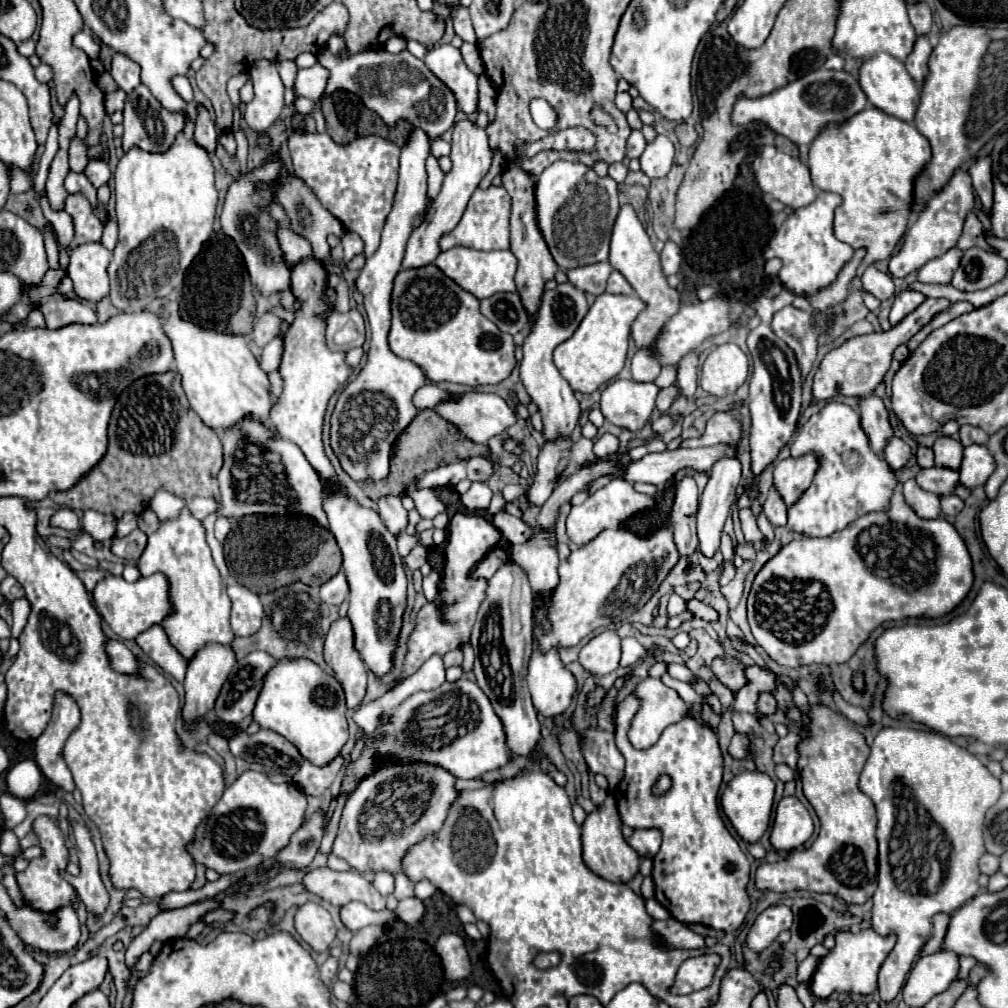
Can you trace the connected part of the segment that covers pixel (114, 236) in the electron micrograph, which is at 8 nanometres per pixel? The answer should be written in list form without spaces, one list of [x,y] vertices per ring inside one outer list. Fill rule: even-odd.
[[[96,211],[96,215],[102,219],[102,223],[104,223],[104,235],[102,235],[102,245],[108,249],[108,251],[112,251],[114,247],[116,247],[116,243],[118,243],[118,225],[112,221],[112,219],[106,219],[100,211]]]

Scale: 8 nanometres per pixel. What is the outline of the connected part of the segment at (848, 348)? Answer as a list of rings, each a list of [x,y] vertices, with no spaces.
[[[926,299],[918,309],[914,309],[906,319],[902,319],[890,331],[852,337],[842,347],[830,351],[824,357],[824,361],[820,363],[818,373],[814,377],[814,385],[812,385],[814,399],[818,399],[818,401],[830,401],[834,395],[850,395],[850,397],[870,395],[882,383],[886,371],[890,369],[894,349],[898,345],[902,345],[902,343],[908,343],[908,339],[914,333],[918,333],[926,323],[930,323],[930,319],[936,313],[946,311],[950,305],[952,305],[952,301],[948,301],[948,299]]]

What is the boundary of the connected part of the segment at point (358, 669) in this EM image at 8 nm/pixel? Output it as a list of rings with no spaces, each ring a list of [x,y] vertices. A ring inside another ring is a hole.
[[[340,617],[330,625],[324,643],[324,659],[344,687],[348,707],[356,709],[366,693],[366,665],[354,647],[354,633],[348,617]]]

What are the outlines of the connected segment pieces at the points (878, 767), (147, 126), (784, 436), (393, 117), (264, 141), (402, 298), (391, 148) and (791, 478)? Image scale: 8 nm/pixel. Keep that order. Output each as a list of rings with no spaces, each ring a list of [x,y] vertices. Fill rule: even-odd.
[[[886,727],[886,729],[882,729],[882,731],[876,735],[876,739],[874,739],[874,743],[872,743],[870,749],[872,749],[872,751],[870,751],[870,757],[868,757],[868,761],[866,761],[866,765],[864,765],[862,773],[860,773],[860,789],[874,801],[874,805],[876,805],[876,815],[878,815],[876,839],[878,839],[878,845],[880,845],[880,855],[878,855],[878,889],[876,889],[876,893],[874,893],[874,897],[872,897],[872,903],[874,903],[874,907],[872,907],[872,929],[874,929],[878,935],[884,935],[884,937],[888,937],[888,935],[892,935],[892,933],[896,935],[896,945],[894,945],[894,949],[890,951],[890,955],[886,957],[886,961],[882,963],[880,973],[878,973],[878,991],[880,991],[880,999],[882,999],[882,1001],[892,1001],[892,999],[896,997],[896,993],[900,993],[900,989],[902,989],[902,985],[904,985],[904,981],[906,981],[906,975],[908,975],[908,971],[912,969],[912,963],[914,963],[914,959],[916,959],[920,947],[932,937],[932,917],[934,917],[936,913],[952,913],[952,911],[956,911],[960,905],[964,905],[968,899],[972,899],[972,897],[978,893],[978,889],[980,889],[980,887],[978,887],[978,877],[980,877],[978,859],[984,855],[982,823],[984,823],[986,811],[998,801],[1002,789],[1000,789],[1000,781],[998,781],[994,775],[990,775],[990,771],[982,765],[982,761],[980,761],[978,757],[974,757],[968,749],[962,749],[962,747],[954,745],[948,737],[938,735],[938,733],[932,733],[932,731],[916,731],[916,729],[906,729],[906,727]],[[928,819],[932,819],[932,823],[938,823],[938,825],[940,825],[940,829],[942,829],[942,833],[944,833],[944,835],[940,835],[940,839],[926,835],[926,833],[928,833]],[[936,863],[938,863],[938,867],[940,867],[940,881],[938,881],[938,883],[936,883],[936,877],[932,877],[932,869],[934,869]]]
[[[140,85],[138,89],[134,89],[128,99],[126,99],[126,107],[124,107],[124,151],[128,151],[130,147],[138,145],[140,149],[144,151],[150,151],[150,153],[162,153],[166,151],[172,143],[174,143],[174,137],[178,131],[184,129],[184,113],[172,113],[168,109],[164,109],[160,105],[160,101],[150,93],[150,89],[146,85]]]
[[[782,287],[780,295],[776,297],[764,297],[760,295],[756,301],[752,301],[754,311],[758,311],[762,323],[748,333],[746,345],[752,355],[752,377],[750,377],[750,393],[748,393],[748,405],[752,415],[752,433],[750,433],[750,447],[752,447],[752,471],[760,475],[780,453],[780,449],[790,441],[798,415],[800,415],[800,403],[802,403],[802,387],[800,387],[800,371],[796,365],[796,357],[792,349],[780,341],[772,329],[770,319],[774,311],[780,311],[782,307],[790,305],[794,299],[794,293],[786,287]]]
[[[322,49],[318,53],[318,61],[330,71],[326,95],[336,89],[356,93],[364,99],[364,105],[376,111],[390,127],[398,119],[404,119],[416,127],[422,127],[430,139],[436,139],[454,125],[454,117],[458,113],[454,93],[424,65],[422,59],[416,59],[408,51],[394,55],[384,49],[376,49],[346,59],[336,59],[328,49]]]
[[[256,61],[250,75],[254,81],[254,99],[244,105],[244,119],[258,133],[258,147],[268,147],[268,129],[284,107],[284,85],[274,61]]]
[[[424,265],[416,269],[400,269],[392,289],[392,327],[388,343],[392,353],[416,363],[432,381],[450,381],[462,385],[494,385],[504,381],[514,365],[514,341],[512,335],[502,333],[492,321],[480,313],[480,301],[446,277],[436,265]]]
[[[292,131],[288,137],[290,159],[294,173],[318,197],[318,201],[348,229],[362,237],[364,255],[370,257],[380,243],[380,233],[392,211],[396,183],[398,183],[398,155],[396,143],[378,135],[358,137],[348,145],[340,145],[328,133]]]
[[[816,453],[804,457],[788,457],[774,469],[774,485],[778,487],[786,505],[792,505],[810,487],[816,469],[820,467]]]

